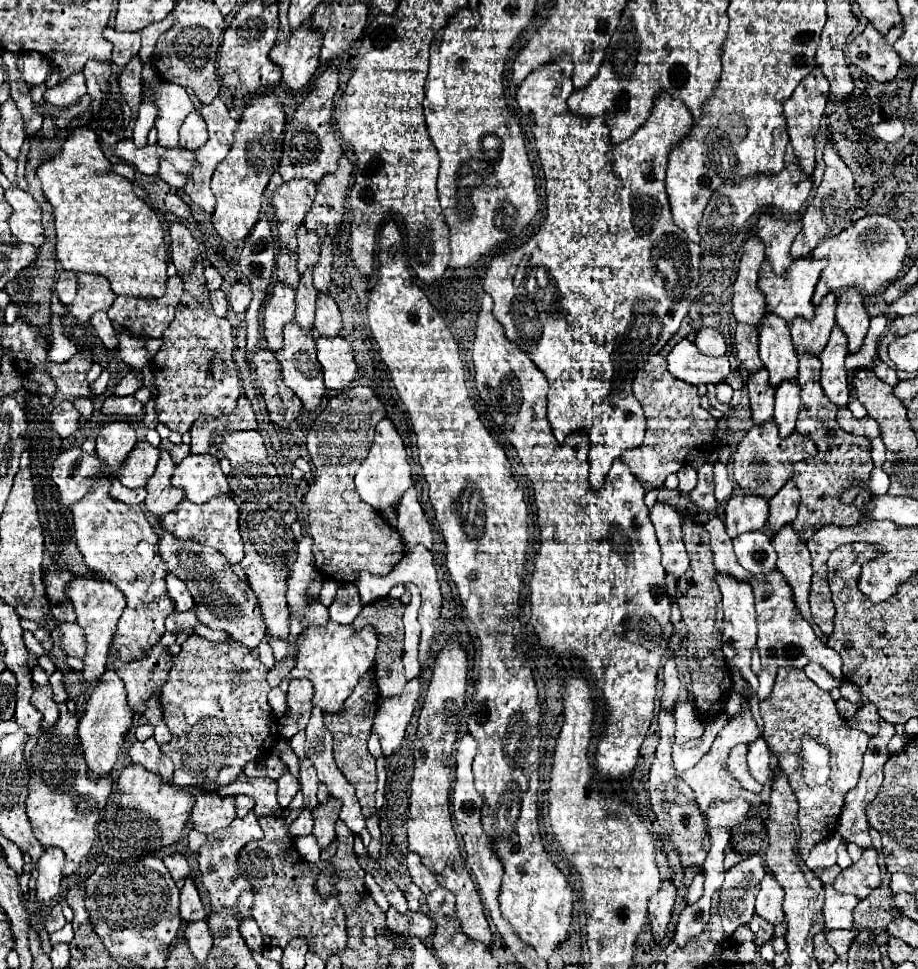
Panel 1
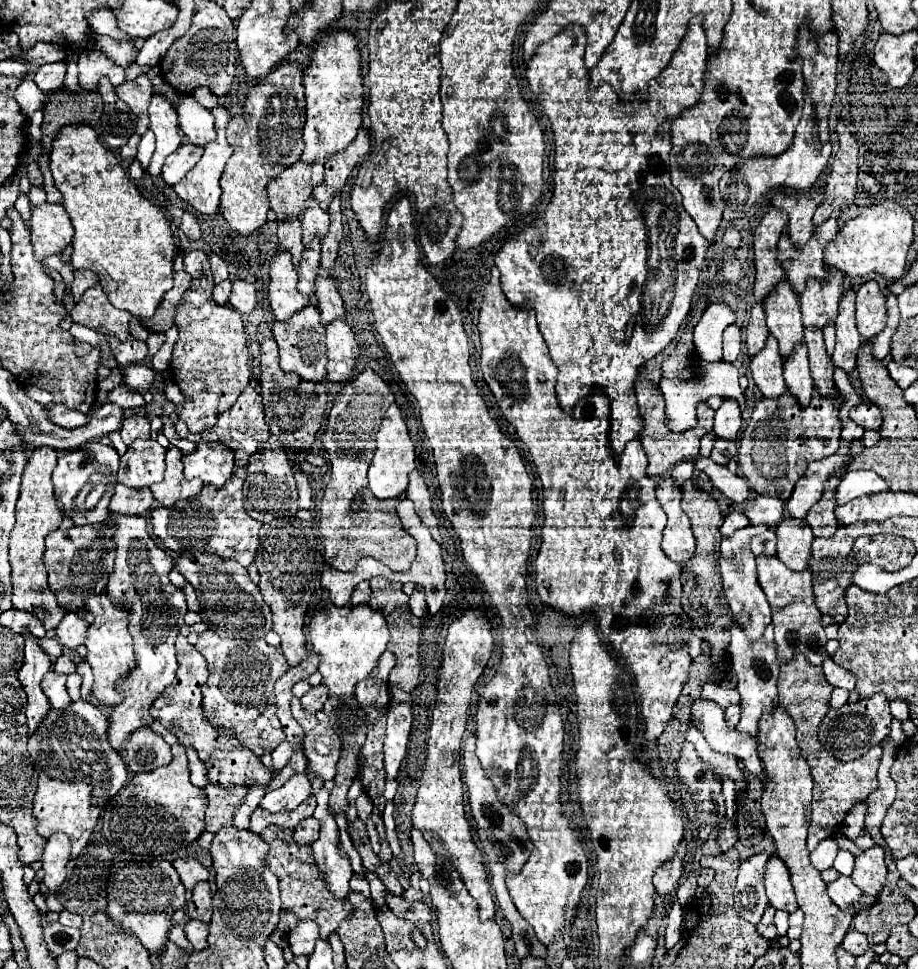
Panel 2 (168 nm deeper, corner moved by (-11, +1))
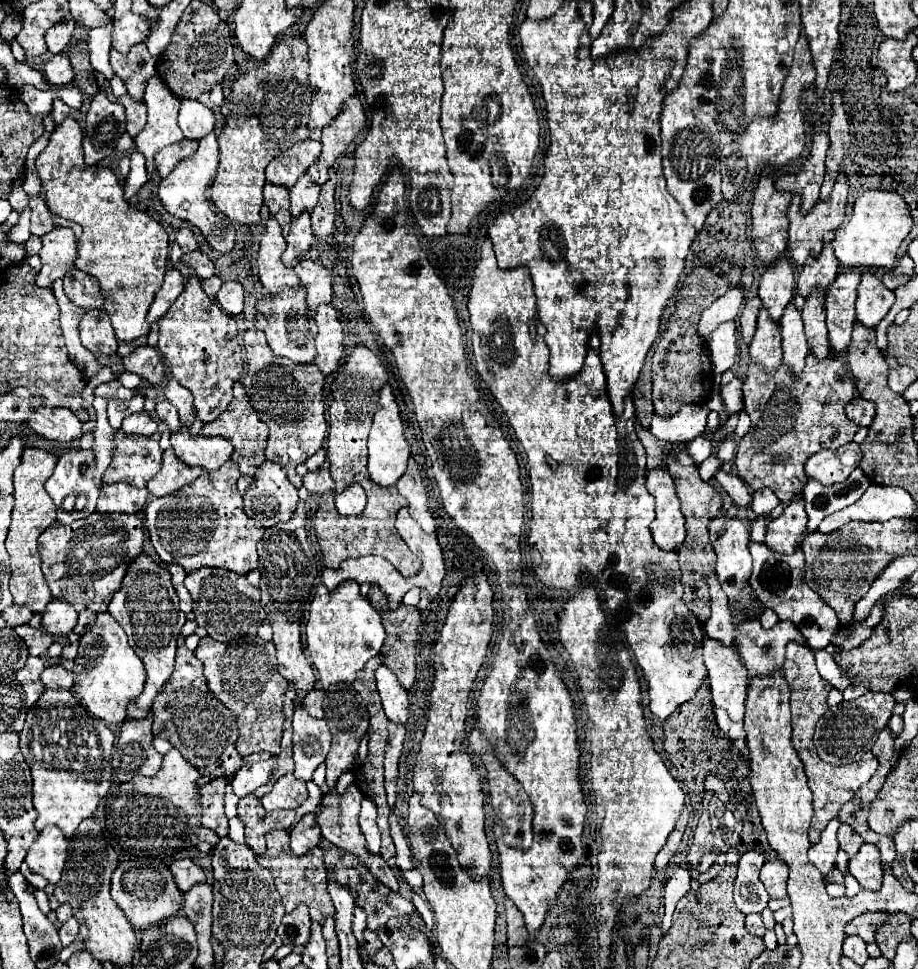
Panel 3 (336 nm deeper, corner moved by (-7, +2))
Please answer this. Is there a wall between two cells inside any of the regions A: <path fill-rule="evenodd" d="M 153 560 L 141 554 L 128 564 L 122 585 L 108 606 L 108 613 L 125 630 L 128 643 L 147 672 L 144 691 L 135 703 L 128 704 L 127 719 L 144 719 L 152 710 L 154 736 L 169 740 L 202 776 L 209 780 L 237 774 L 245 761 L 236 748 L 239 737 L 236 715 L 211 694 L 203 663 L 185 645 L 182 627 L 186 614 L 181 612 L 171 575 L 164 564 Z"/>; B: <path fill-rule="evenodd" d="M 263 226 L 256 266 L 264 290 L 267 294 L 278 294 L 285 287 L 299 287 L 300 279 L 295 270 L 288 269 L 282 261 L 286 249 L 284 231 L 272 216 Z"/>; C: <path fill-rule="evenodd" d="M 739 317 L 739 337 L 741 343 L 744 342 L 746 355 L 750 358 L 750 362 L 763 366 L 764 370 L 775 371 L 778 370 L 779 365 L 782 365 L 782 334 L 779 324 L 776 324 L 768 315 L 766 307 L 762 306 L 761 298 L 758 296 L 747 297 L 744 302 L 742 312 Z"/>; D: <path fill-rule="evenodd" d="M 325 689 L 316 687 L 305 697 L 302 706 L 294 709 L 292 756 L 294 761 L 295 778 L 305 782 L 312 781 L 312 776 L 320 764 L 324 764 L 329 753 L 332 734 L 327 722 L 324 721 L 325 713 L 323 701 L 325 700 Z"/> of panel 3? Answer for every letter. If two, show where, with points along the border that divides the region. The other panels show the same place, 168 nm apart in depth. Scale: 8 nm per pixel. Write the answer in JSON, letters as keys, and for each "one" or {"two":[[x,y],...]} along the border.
{"A":{"two":[[181,633],[177,638],[174,669],[154,697],[150,706],[151,709]]},"B":"one","C":{"two":[[762,306],[757,314],[755,332],[750,342],[745,345]]},"D":{"two":[[301,706],[313,716],[323,720]]}}

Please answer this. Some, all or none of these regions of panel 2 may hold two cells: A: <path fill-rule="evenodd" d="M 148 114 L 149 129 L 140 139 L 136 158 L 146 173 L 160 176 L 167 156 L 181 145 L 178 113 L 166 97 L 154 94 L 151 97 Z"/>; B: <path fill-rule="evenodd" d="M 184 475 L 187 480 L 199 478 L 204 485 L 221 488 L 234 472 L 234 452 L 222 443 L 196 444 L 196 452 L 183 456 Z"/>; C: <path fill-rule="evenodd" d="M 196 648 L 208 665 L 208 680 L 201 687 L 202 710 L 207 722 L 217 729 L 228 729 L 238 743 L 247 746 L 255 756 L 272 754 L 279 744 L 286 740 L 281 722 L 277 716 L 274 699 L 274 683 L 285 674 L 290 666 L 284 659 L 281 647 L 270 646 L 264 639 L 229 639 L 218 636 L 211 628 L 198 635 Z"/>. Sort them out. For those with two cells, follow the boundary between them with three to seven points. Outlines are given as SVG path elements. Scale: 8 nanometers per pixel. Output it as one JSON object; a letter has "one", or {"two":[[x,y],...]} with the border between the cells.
{"A":{"two":[[149,128],[154,135],[155,146],[146,169]]},"B":"one","C":"one"}

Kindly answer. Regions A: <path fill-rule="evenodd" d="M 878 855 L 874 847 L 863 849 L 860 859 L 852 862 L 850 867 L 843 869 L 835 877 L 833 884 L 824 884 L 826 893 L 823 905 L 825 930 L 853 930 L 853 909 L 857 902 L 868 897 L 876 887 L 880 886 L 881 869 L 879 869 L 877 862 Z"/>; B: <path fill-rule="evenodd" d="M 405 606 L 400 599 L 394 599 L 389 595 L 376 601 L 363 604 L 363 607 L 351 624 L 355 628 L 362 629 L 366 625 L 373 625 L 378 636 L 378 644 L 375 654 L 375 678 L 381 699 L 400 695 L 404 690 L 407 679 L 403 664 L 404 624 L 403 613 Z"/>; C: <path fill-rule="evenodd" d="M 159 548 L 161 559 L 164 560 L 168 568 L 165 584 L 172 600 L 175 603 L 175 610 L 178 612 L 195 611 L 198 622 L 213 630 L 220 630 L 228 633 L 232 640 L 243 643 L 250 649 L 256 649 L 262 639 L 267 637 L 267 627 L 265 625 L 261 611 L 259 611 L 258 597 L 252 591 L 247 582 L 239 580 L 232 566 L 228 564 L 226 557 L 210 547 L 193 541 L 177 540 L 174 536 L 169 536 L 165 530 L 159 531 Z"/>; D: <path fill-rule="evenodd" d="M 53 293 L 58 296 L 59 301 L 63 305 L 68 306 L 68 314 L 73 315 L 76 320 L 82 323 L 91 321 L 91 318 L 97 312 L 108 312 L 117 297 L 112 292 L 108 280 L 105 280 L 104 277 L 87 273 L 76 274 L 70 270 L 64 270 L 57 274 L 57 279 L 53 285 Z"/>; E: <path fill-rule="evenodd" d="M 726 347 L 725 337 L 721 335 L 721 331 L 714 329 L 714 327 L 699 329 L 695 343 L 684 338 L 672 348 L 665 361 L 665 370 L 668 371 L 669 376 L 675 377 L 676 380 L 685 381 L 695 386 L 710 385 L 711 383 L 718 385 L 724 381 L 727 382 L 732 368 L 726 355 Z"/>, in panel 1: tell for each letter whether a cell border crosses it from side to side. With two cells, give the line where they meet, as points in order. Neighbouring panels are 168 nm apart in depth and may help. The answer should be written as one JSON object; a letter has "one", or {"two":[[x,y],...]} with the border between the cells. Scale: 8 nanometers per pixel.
{"A":{"two":[[833,884],[839,892],[850,893],[858,900]]},"B":"one","C":{"two":[[168,572],[184,582],[193,601],[193,608]]},"D":{"two":[[77,274],[75,296],[67,305]]},"E":{"two":[[695,343],[695,346],[704,354],[710,356],[725,354]]}}

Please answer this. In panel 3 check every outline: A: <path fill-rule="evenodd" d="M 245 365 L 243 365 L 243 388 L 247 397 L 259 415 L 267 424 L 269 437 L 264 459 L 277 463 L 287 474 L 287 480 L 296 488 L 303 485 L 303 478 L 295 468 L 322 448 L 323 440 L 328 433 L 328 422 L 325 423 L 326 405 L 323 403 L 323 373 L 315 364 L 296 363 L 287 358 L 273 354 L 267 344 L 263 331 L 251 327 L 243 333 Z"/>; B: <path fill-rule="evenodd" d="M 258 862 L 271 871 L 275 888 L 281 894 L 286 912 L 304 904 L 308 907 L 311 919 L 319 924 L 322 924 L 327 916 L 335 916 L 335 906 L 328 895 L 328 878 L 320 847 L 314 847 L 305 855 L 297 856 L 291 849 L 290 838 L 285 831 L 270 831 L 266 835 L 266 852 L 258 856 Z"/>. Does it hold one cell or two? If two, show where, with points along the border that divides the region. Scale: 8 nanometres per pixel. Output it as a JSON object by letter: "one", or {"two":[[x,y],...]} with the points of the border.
{"A":"one","B":"one"}

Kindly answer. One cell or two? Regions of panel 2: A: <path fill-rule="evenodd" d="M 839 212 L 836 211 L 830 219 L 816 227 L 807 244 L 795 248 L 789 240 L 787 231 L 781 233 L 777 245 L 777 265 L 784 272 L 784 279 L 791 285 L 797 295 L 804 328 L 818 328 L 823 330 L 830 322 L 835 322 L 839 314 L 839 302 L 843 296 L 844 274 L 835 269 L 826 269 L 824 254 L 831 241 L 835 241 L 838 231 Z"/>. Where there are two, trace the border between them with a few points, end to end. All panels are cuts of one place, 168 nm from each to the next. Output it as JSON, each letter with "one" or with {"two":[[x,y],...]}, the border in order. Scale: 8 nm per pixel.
{"A":{"two":[[828,269],[826,275],[821,280],[810,278],[799,297]]}}

